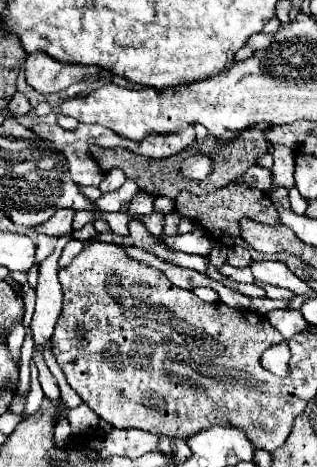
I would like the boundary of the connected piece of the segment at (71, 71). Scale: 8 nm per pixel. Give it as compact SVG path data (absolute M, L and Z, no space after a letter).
M32 53L24 63L26 83L42 95L64 91L72 83L80 83L84 77L98 75L100 71L102 69L96 69L96 65L56 65L56 61L52 61L52 57L44 57L44 53Z

